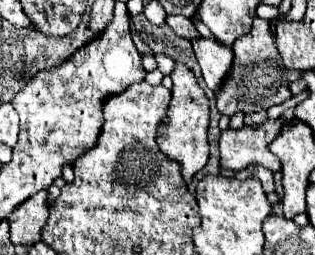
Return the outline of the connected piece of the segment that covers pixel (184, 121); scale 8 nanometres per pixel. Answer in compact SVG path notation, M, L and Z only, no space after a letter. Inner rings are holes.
M175 62L175 70L171 72L173 80L173 98L167 114L167 126L163 130L163 138L159 142L161 152L165 152L171 160L179 162L183 168L183 178L189 184L193 174L199 172L209 158L209 144L207 144L207 128L209 128L209 100L203 88L197 84L195 74L183 64Z

